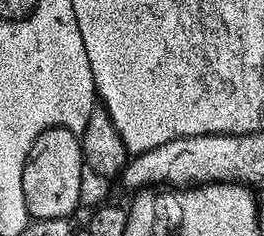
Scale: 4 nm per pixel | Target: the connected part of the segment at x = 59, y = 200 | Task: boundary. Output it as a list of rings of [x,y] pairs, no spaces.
[[[65,128],[44,130],[36,140],[24,172],[24,196],[35,219],[65,218],[82,202],[84,155],[79,135]]]

